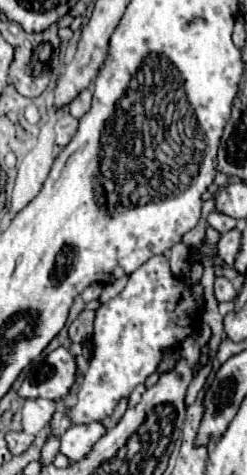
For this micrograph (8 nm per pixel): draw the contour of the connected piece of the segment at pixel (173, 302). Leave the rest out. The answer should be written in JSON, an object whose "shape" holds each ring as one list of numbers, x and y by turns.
{"shape":[[165,255,149,259,131,273,127,287,97,311,93,355,79,391,79,401,69,411,71,421,91,423,111,415,121,397,131,395,135,385,145,383,145,379,157,371,163,349,179,345,199,327,199,317,193,317,193,313,201,307,203,287,189,287,179,281,171,273,169,259]]}

